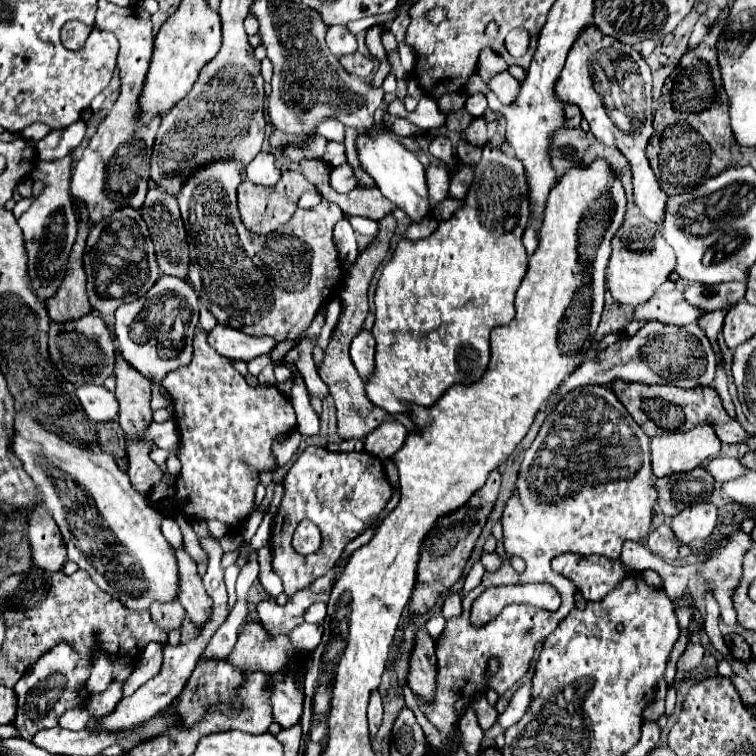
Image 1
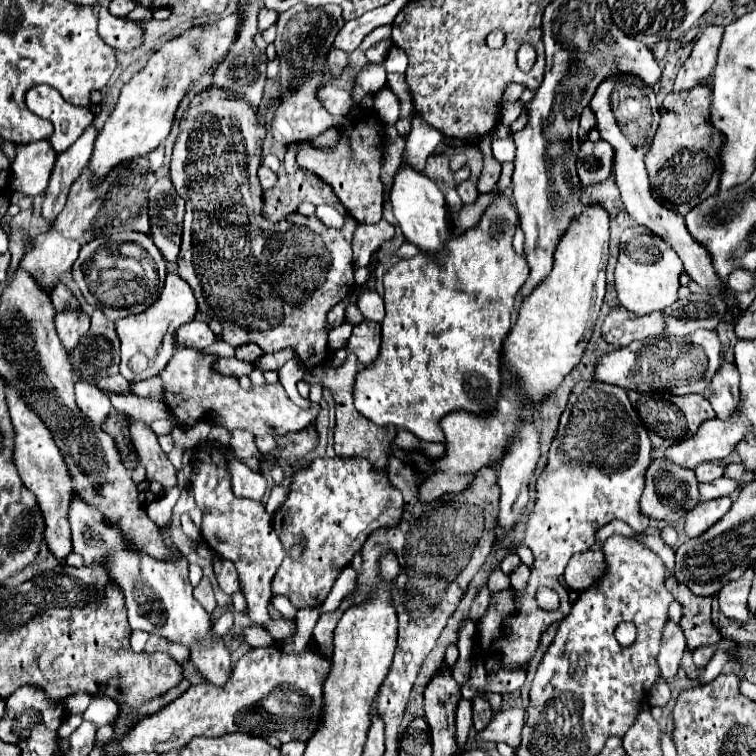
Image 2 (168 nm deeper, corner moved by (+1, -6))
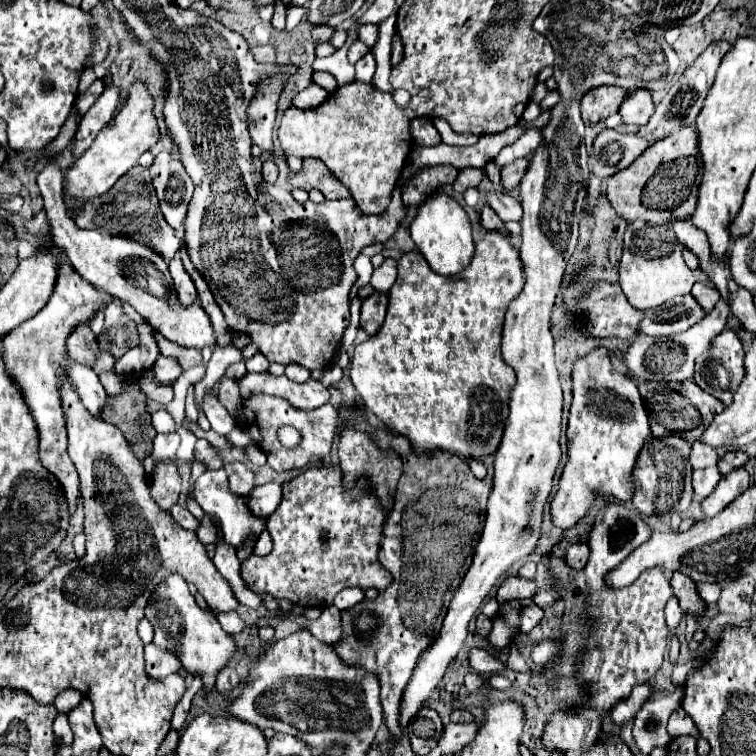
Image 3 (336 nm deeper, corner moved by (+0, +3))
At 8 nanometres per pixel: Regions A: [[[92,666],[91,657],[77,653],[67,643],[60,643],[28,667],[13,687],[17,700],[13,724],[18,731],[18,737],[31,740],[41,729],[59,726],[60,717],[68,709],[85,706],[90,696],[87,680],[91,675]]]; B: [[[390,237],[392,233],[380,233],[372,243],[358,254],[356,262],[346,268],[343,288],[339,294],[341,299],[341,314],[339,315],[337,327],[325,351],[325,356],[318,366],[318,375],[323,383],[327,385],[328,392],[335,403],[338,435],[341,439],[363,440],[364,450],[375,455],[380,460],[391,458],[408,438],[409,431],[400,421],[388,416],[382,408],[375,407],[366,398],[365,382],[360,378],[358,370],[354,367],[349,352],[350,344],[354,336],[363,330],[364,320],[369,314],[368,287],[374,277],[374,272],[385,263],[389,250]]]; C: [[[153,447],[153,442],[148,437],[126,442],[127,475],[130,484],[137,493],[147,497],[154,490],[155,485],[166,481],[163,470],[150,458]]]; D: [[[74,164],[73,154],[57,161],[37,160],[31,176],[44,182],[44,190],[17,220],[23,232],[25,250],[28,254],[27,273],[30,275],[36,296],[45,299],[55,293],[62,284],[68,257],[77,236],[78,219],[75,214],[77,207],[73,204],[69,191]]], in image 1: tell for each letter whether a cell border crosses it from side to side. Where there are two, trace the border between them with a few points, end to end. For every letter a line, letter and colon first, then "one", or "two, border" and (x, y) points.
A: one
B: two, border (389, 416), (375, 429), (362, 439)
C: one
D: one

